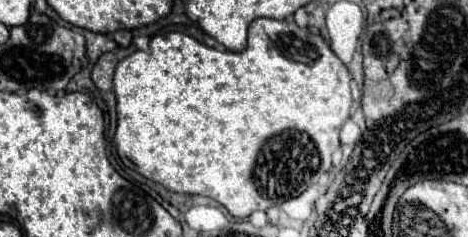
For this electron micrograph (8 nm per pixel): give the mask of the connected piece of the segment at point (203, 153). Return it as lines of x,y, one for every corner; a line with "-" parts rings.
256,18
250,24
250,44
242,52
208,48
182,32
170,32
168,36
154,36
150,40
148,52
136,50
132,56
118,62
114,72
117,108
117,128
114,136
116,150
122,163
138,174
142,174
144,178
154,180
172,192
200,194
200,196
214,198
234,218
248,218
254,210
268,210
270,206
278,206
278,202
298,196
312,184
314,178
320,178
320,174
332,168
332,154
340,148
340,128
348,120
352,108
350,80
352,76
348,68
330,50
330,46
322,40
322,36
312,34
308,28
300,28
294,20

